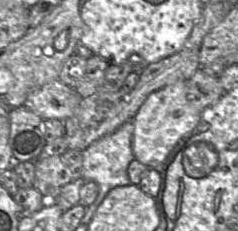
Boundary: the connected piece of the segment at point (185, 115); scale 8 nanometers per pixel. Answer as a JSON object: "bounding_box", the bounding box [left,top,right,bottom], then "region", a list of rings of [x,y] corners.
{"bounding_box":[132,81,200,169],"region":[[[188,81],[177,82],[149,94],[133,117],[132,151],[134,159],[149,169],[161,167],[168,161],[182,139],[191,133],[200,121],[197,110],[187,97]]]}

